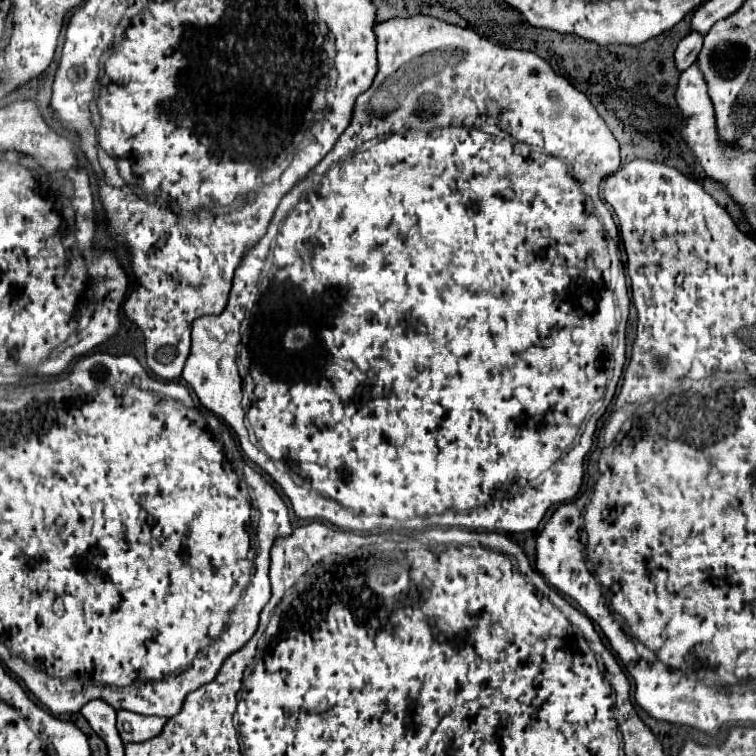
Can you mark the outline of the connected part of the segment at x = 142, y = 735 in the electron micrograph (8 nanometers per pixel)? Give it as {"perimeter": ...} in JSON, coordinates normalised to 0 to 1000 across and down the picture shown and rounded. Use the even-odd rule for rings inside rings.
{"perimeter":[[[156,940],[156,967],[164,983],[190,983],[214,970],[222,951],[172,946],[169,940]]]}

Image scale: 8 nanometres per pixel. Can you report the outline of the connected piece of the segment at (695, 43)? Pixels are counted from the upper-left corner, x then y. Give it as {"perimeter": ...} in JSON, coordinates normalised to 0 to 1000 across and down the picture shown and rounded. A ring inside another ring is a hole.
{"perimeter":[[[913,44],[913,46],[907,46],[907,49],[897,57],[892,78],[894,78],[894,91],[897,91],[899,97],[907,94],[907,91],[921,81],[921,75],[923,75],[923,70],[926,70],[926,65],[929,65],[929,52],[931,52],[931,49],[926,49],[923,44]]]}

